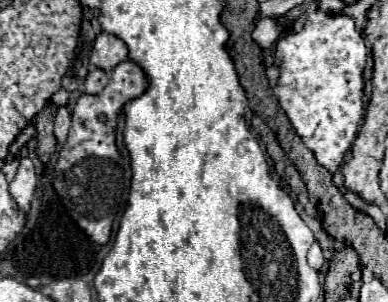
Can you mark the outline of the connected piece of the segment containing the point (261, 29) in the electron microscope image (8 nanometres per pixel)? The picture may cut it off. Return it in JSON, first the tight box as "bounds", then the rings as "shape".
{"bounds":[251,19,281,49],"shape":[[[259,19],[259,21],[255,23],[253,33],[251,33],[253,41],[255,41],[259,47],[263,47],[263,49],[271,47],[271,45],[279,39],[279,35],[281,35],[281,29],[275,25],[273,19]]]}

